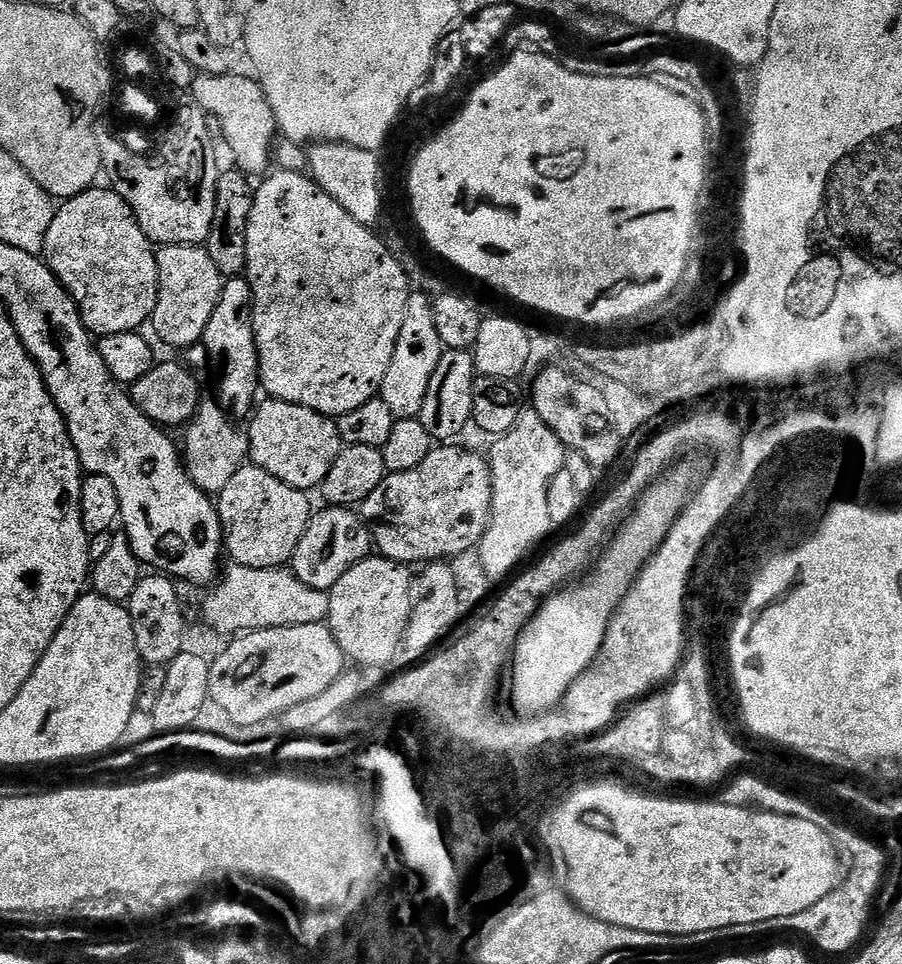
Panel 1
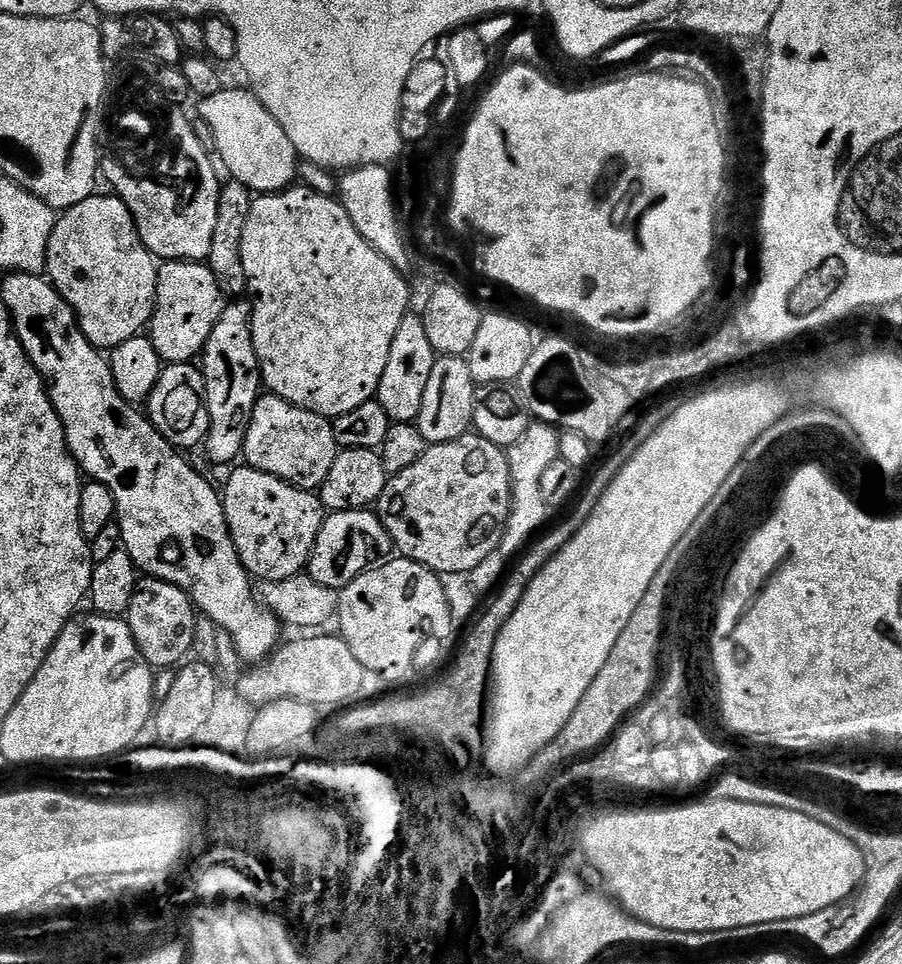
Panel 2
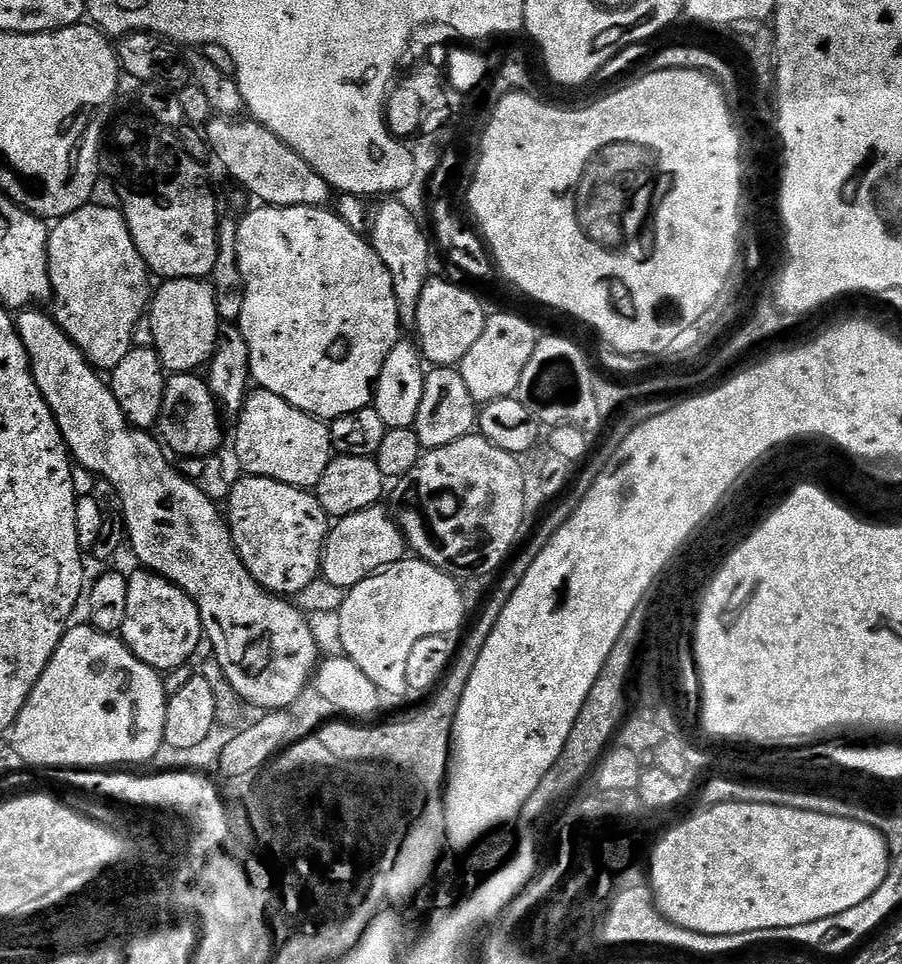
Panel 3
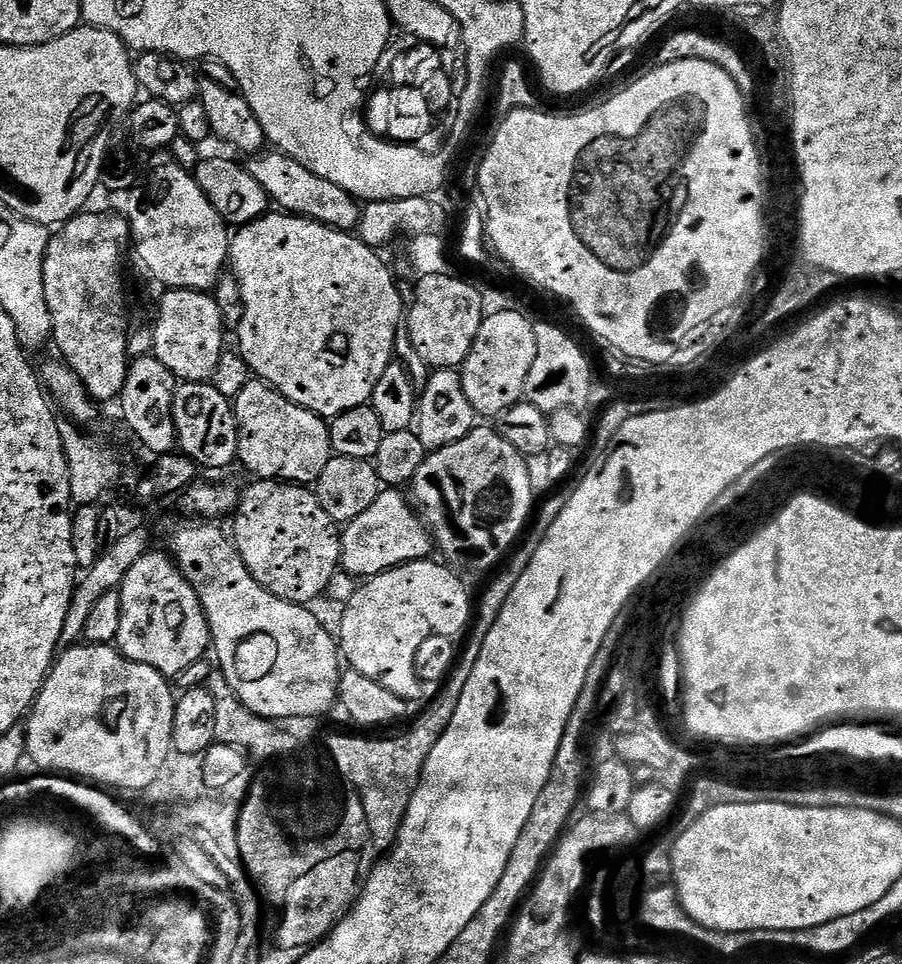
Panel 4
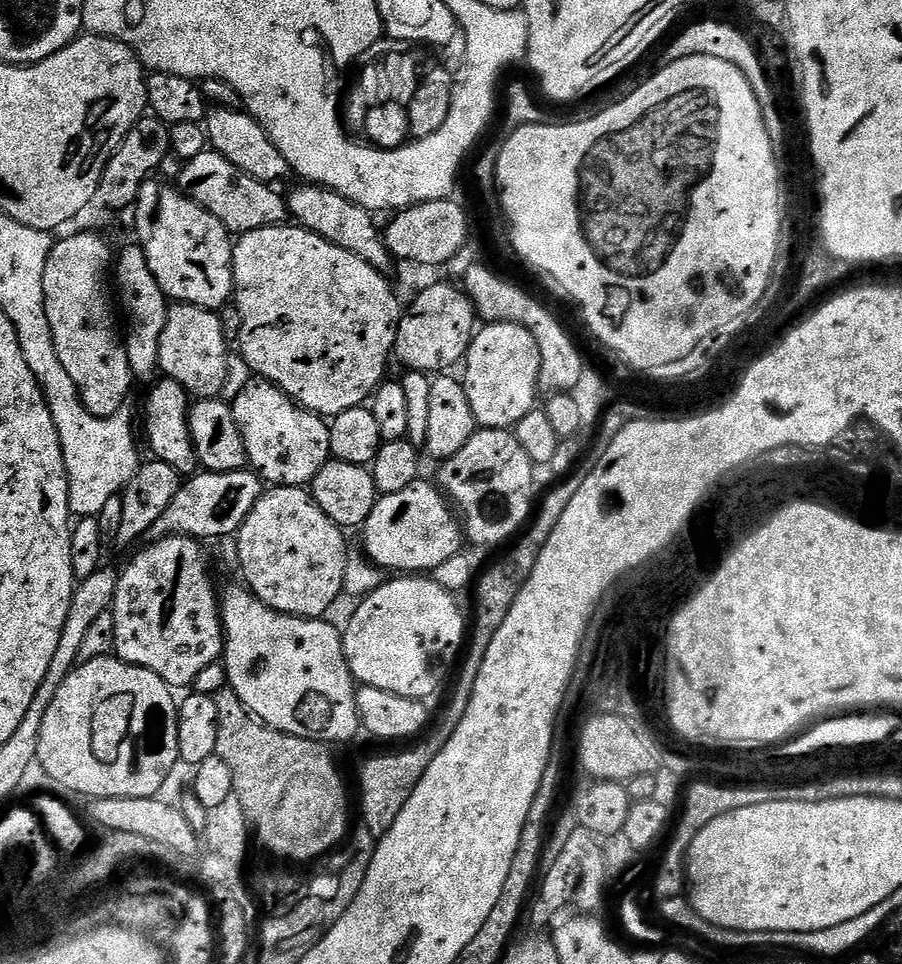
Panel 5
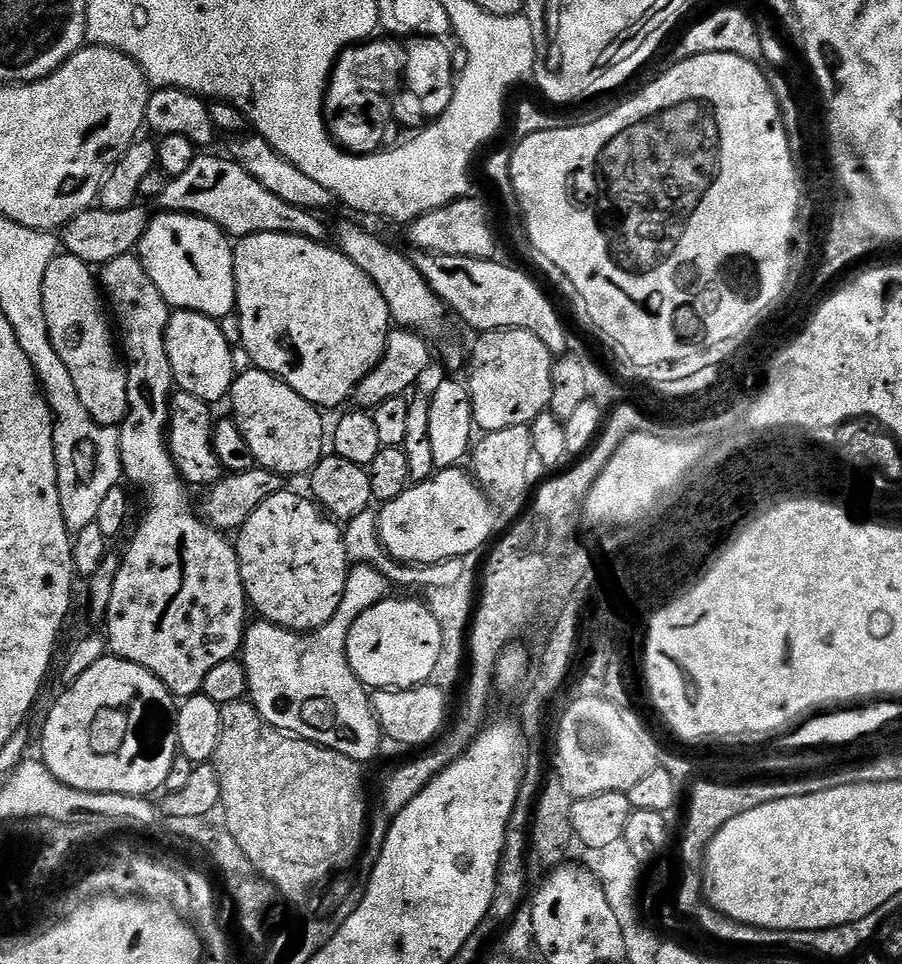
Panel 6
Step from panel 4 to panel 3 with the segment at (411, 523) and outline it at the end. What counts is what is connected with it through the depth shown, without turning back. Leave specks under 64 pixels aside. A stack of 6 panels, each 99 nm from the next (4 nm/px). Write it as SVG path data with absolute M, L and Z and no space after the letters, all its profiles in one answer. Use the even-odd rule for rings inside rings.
M384 506L367 508L335 521L328 529L324 557L320 560L323 579L345 590L358 586L367 576L396 564L406 556L405 536Z

